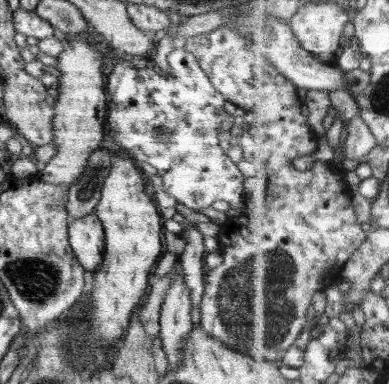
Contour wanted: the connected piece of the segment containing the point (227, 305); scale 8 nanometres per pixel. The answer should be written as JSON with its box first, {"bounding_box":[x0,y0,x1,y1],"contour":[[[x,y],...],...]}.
{"bounding_box":[186,26,370,362],"contour":[[[222,26],[215,31],[200,36],[192,36],[186,39],[186,54],[191,54],[197,60],[198,67],[202,69],[206,76],[209,77],[211,84],[225,97],[229,104],[229,108],[235,112],[239,119],[233,135],[233,145],[236,155],[244,167],[251,169],[261,169],[263,173],[267,174],[270,179],[268,189],[268,199],[265,207],[249,207],[242,213],[228,214],[228,219],[220,224],[220,230],[217,233],[218,241],[220,242],[221,256],[223,262],[205,274],[205,290],[200,304],[201,315],[201,329],[214,339],[221,341],[234,351],[256,358],[258,360],[273,360],[274,362],[282,362],[285,359],[288,350],[296,345],[300,339],[300,335],[304,333],[308,321],[310,321],[310,307],[314,305],[314,295],[318,291],[332,291],[332,285],[344,279],[344,270],[347,263],[355,256],[355,253],[363,247],[368,239],[370,228],[360,219],[359,212],[355,206],[354,191],[352,191],[352,184],[344,180],[344,169],[336,167],[334,163],[328,161],[317,161],[314,168],[309,171],[300,171],[294,161],[303,155],[310,155],[314,151],[318,151],[320,145],[320,133],[312,127],[312,123],[308,121],[308,117],[302,111],[302,104],[304,104],[303,97],[300,95],[299,85],[290,79],[285,73],[282,73],[274,63],[272,63],[267,56],[265,50],[263,56],[258,56],[257,52],[252,49],[251,41],[244,37],[244,34]]]}

